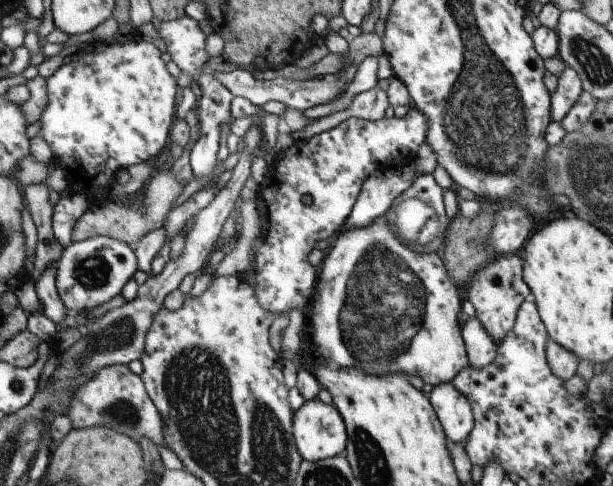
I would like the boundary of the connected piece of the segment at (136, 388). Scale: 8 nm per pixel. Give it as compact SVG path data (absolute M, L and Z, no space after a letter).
M110 365L105 369L97 369L97 373L93 373L93 377L85 381L85 385L79 385L79 389L73 391L65 415L69 417L73 429L105 425L136 442L145 437L155 445L165 446L165 439L161 435L161 415L151 403L140 376L131 373L126 365Z

